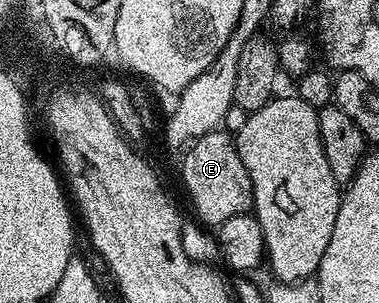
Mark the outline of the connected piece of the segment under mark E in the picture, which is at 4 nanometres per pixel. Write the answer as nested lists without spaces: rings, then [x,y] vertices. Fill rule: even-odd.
[[[218,127],[203,134],[188,144],[183,154],[183,189],[195,208],[194,216],[204,226],[217,227],[225,223],[225,219],[233,219],[233,215],[252,212],[253,187],[230,132]]]

